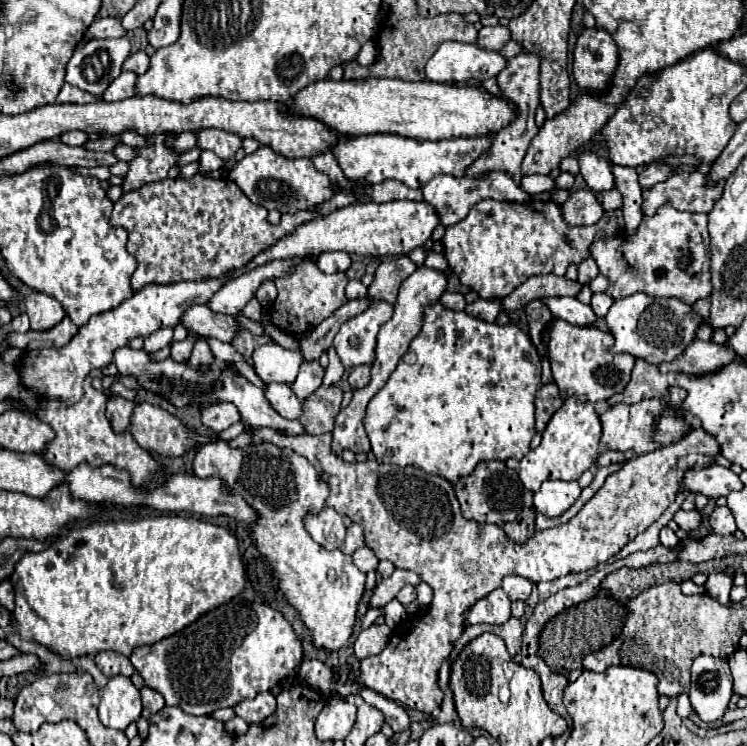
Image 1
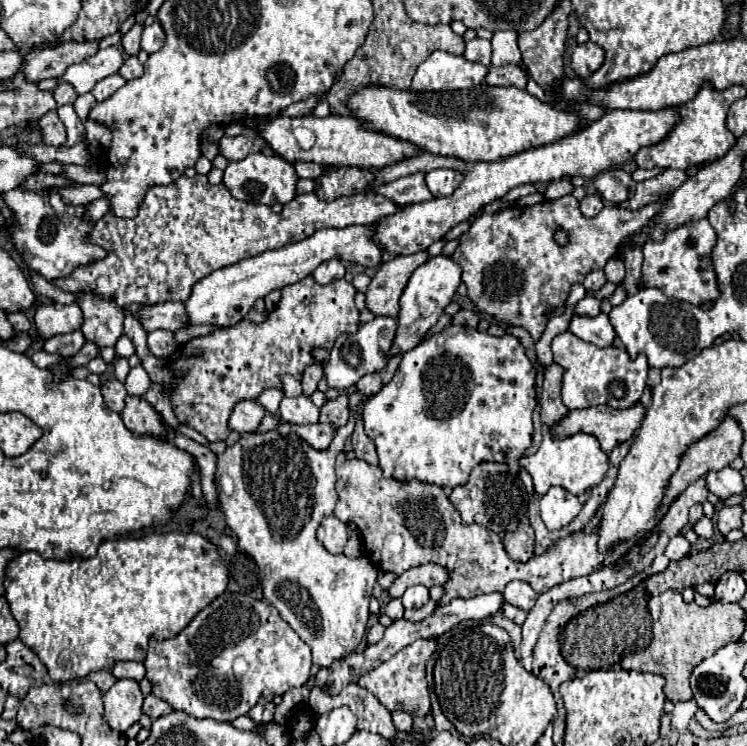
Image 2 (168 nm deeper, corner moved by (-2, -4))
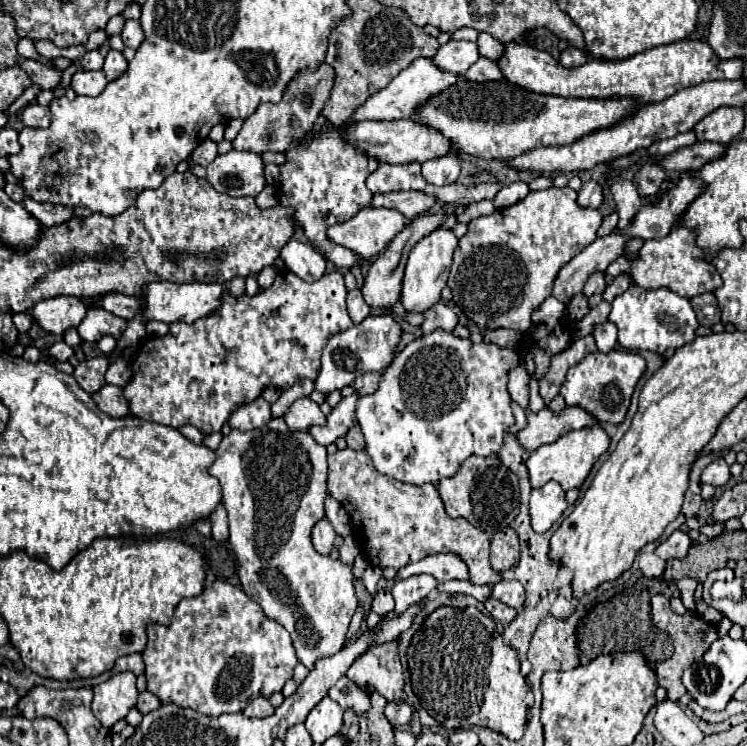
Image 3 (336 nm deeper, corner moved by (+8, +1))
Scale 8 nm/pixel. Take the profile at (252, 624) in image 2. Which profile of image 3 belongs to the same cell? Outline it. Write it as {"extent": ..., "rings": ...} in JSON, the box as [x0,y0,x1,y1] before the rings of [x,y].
{"extent":[143,581,299,715],"rings":[[[215,581],[205,587],[201,595],[181,599],[175,609],[169,627],[149,625],[147,647],[143,651],[147,691],[155,693],[161,703],[175,703],[179,707],[191,707],[203,715],[237,713],[247,707],[247,701],[263,695],[279,693],[287,679],[293,677],[293,669],[299,663],[291,635],[273,619],[269,619],[261,605],[253,601],[241,587],[227,581]]]}

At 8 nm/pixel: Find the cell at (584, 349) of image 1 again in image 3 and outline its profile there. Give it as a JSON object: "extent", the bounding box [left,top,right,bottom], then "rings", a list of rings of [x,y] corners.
{"extent":[559,349,645,423],"rings":[[[613,349],[609,353],[589,353],[581,363],[569,367],[567,377],[559,389],[559,395],[567,405],[579,405],[587,409],[601,423],[621,423],[631,403],[633,389],[645,371],[645,359],[637,353]]]}

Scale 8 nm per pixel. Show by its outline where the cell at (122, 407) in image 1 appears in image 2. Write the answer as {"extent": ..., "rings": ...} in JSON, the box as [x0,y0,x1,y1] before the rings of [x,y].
{"extent":[101,380,125,412],"rings":[[[103,380],[101,382],[101,394],[105,398],[105,404],[113,410],[113,412],[121,412],[125,406],[125,386],[119,380]]]}

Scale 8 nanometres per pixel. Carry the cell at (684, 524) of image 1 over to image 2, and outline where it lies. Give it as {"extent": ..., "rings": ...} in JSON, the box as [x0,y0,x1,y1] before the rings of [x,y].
{"extent":[693,516,713,538],"rings":[[[705,516],[693,526],[693,530],[695,530],[701,538],[711,538],[711,536],[713,536],[713,524],[711,524],[711,520],[705,518]]]}

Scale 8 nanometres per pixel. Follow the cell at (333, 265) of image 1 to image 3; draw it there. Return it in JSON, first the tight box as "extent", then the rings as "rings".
{"extent":[279,239,325,281],"rings":[[[291,239],[279,255],[285,261],[285,267],[299,275],[303,281],[317,281],[325,275],[325,257],[321,257],[311,245]]]}

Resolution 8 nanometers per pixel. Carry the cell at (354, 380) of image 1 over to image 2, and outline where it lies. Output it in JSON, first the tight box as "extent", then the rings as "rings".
{"extent":[357,372,383,398],"rings":[[[379,372],[367,374],[367,376],[363,376],[363,378],[357,382],[357,390],[359,390],[359,394],[363,394],[365,398],[377,394],[377,392],[381,390],[381,386],[383,386],[383,384],[381,384],[381,374],[379,374]]]}

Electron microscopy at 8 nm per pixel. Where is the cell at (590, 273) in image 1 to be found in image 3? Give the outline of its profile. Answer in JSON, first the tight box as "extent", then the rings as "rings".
{"extent":[583,273,605,297],"rings":[[[593,273],[589,279],[587,279],[587,283],[585,283],[585,287],[583,287],[583,293],[587,295],[587,297],[591,297],[593,293],[603,293],[605,291],[605,275],[603,273]]]}

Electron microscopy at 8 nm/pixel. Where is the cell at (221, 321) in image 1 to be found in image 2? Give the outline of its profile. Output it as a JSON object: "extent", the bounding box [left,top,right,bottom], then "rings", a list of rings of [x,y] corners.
{"extent":[137,302,189,332],"rings":[[[163,302],[163,304],[153,304],[153,306],[141,306],[137,314],[145,332],[153,332],[153,330],[175,332],[177,328],[189,326],[183,302]]]}

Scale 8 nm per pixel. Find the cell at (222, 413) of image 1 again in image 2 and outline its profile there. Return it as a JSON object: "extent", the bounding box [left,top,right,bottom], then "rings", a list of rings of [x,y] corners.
{"extent":[229,400,265,434],"rings":[[[243,400],[233,408],[233,414],[229,418],[229,428],[237,430],[239,434],[255,432],[265,416],[265,408],[255,400]]]}

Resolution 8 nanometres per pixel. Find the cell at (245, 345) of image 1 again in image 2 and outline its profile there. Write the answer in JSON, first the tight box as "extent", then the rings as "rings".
{"extent":[167,276,359,442],"rings":[[[307,276],[295,284],[285,286],[283,296],[275,310],[267,314],[261,324],[255,324],[243,318],[239,324],[229,328],[215,328],[207,336],[197,336],[183,344],[167,358],[167,368],[173,374],[173,388],[169,390],[171,406],[181,424],[187,424],[201,432],[209,442],[219,442],[229,436],[229,416],[237,402],[241,400],[255,400],[265,388],[281,388],[281,376],[291,374],[293,378],[301,380],[303,370],[315,362],[313,348],[327,348],[331,350],[337,336],[343,332],[355,332],[359,328],[359,310],[353,304],[355,286],[347,280],[335,280],[327,286],[321,286]]]}

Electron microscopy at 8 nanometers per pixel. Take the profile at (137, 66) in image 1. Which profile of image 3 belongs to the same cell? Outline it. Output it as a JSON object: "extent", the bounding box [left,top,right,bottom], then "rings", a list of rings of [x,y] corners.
{"extent":[103,49,127,81],"rings":[[[111,49],[111,51],[107,53],[107,57],[105,57],[103,71],[105,71],[105,75],[107,75],[107,79],[109,79],[109,81],[113,81],[113,79],[121,77],[121,75],[127,71],[127,59],[123,57],[123,53],[119,53],[119,51],[113,51],[113,49]]]}

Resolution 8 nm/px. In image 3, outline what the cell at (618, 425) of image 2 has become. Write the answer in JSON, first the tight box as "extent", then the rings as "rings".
{"extent":[517,405,601,451],"rings":[[[579,405],[565,407],[563,411],[551,411],[549,407],[545,407],[539,413],[527,411],[527,427],[519,431],[517,439],[527,451],[535,451],[545,443],[557,441],[561,435],[569,431],[595,427],[595,425],[601,423]]]}

